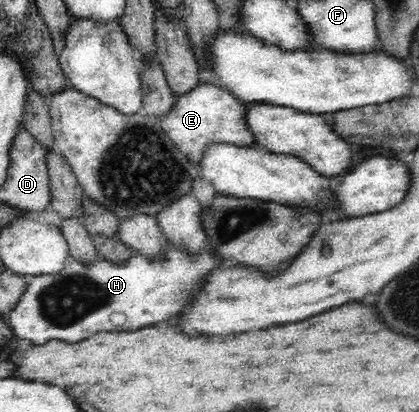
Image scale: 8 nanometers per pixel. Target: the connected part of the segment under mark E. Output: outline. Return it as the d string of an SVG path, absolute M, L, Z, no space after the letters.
M201 80L192 91L175 97L173 109L162 115L159 122L196 170L202 161L204 149L210 143L230 143L238 147L254 144L254 136L246 123L246 107L231 91L226 91L216 83Z

